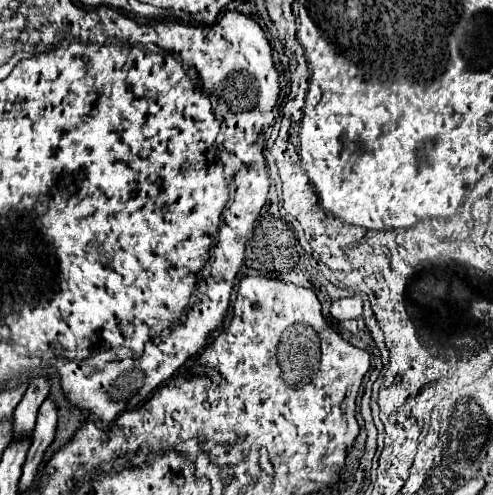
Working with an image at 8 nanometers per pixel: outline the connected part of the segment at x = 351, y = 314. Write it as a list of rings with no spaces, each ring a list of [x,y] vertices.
[[[348,296],[348,298],[336,300],[336,302],[332,302],[330,312],[336,320],[354,320],[354,318],[362,316],[362,298]]]

